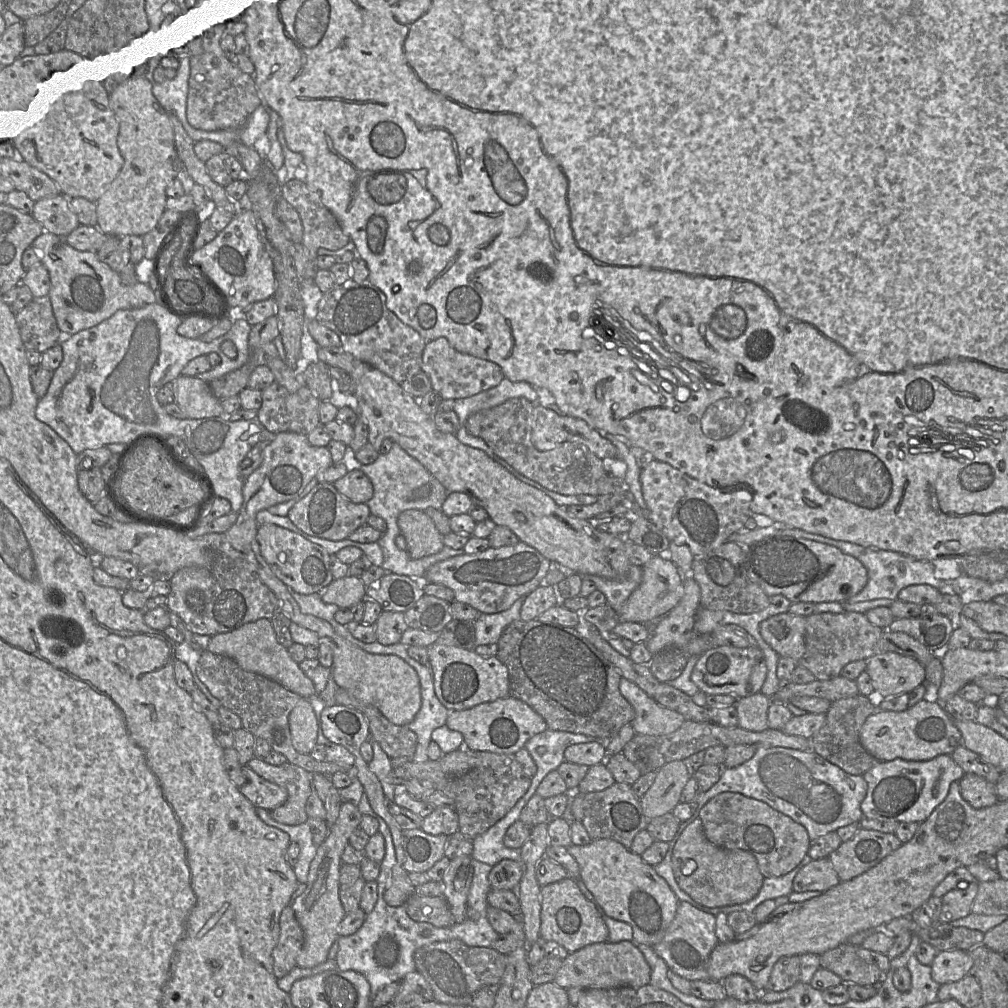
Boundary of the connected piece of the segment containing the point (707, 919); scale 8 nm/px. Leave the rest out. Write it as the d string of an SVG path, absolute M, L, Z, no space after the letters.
M680 901L676 915L664 938L652 948L666 962L668 968L679 976L690 981L709 981L709 958L714 948L720 943L715 928L716 916L703 912L687 902Z

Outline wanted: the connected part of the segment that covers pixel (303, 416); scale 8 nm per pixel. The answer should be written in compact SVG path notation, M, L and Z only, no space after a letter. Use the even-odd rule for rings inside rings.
M274 381L261 393L262 404L256 418L270 432L294 432L307 435L321 424L318 411L321 401L306 385L296 392L290 392Z

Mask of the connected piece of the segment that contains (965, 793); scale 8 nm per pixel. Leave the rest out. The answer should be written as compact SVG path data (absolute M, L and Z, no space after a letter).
M965 774L959 780L962 798L973 808L981 809L998 802L996 785L976 774Z

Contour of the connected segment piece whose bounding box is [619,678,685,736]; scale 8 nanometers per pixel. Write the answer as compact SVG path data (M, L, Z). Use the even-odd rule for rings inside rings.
M621 678L619 688L634 710L630 723L637 735L664 736L684 723L683 715L658 704L633 682Z

